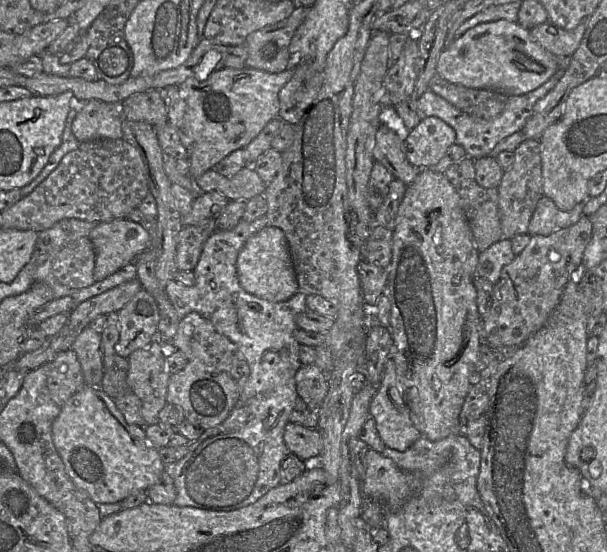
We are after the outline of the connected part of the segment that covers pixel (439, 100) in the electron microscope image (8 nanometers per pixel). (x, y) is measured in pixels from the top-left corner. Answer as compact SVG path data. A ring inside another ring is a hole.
M571 57L557 59L559 59L559 69L547 82L529 93L508 97L502 113L491 120L469 115L429 89L417 100L416 111L422 115L422 118L437 117L452 127L456 132L456 143L464 148L467 156L472 159L488 156L499 142L523 129L532 114L536 102L542 99L558 83L562 73L570 65Z

